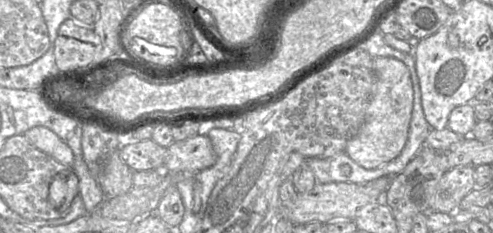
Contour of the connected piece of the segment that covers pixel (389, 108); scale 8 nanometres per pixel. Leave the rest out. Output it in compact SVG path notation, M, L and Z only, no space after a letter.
M377 57L373 60L374 86L364 120L358 130L346 144L345 153L359 166L376 169L395 159L403 150L407 139L413 109L413 88L410 71L400 60L392 57Z

